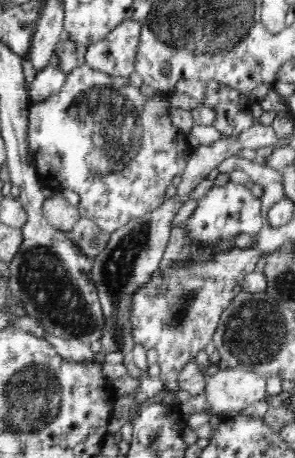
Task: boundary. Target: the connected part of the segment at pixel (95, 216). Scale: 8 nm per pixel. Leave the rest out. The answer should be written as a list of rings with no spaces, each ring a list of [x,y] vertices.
[[[136,20],[123,21],[120,25],[112,29],[102,41],[96,41],[96,43],[87,46],[85,63],[77,66],[76,69],[67,74],[65,85],[59,93],[48,97],[47,101],[42,101],[40,104],[31,104],[29,107],[27,140],[30,154],[33,155],[35,160],[33,166],[37,169],[39,179],[42,179],[46,183],[46,188],[49,189],[51,187],[64,187],[64,189],[76,191],[80,197],[77,209],[81,218],[91,220],[97,227],[102,228],[109,234],[123,227],[132,219],[143,217],[145,214],[151,213],[158,209],[158,207],[161,207],[162,203],[167,201],[164,196],[166,189],[170,187],[172,179],[184,171],[194,149],[190,146],[186,136],[171,121],[169,103],[163,101],[161,97],[154,97],[154,99],[145,97],[140,93],[141,89],[137,89],[130,83],[128,78],[135,71],[135,59],[137,57],[139,39],[140,23],[137,23]]]

